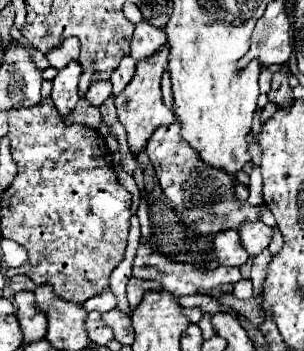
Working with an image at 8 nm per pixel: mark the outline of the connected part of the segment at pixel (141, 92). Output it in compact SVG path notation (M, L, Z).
M168 43L156 51L154 55L142 59L136 63L136 73L132 77L132 81L126 85L126 89L114 99L116 101L116 111L118 111L118 121L126 127L128 133L128 145L130 151L138 153L146 141L150 139L152 131L160 125L170 125L176 121L176 115L172 113L172 109L168 109L162 101L162 93L160 93L160 77L166 71L168 65Z

